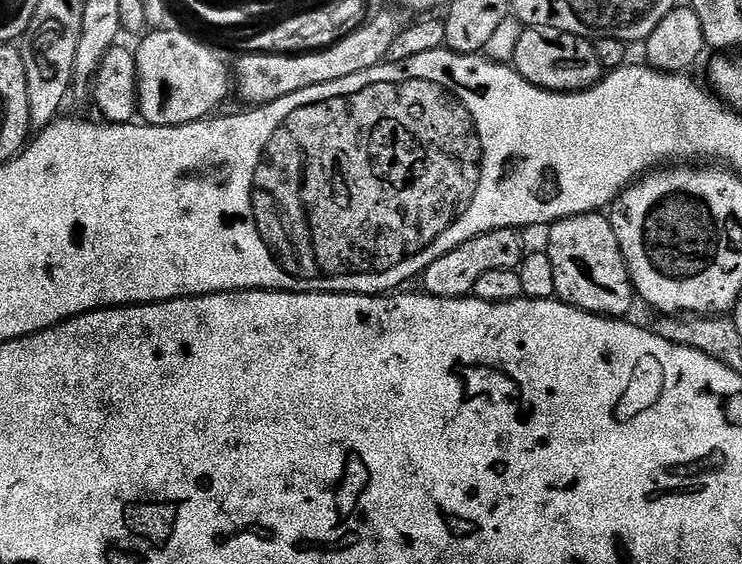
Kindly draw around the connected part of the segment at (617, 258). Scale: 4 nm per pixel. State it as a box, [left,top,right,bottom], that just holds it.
[546,212,634,317]

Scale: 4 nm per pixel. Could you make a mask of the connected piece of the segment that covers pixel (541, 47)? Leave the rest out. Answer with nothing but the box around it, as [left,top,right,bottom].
[511,27,606,92]

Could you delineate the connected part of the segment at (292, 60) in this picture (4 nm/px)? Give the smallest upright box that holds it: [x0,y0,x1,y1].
[234,12,402,106]

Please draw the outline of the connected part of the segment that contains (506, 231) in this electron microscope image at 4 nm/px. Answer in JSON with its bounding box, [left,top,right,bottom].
[423,228,526,298]

